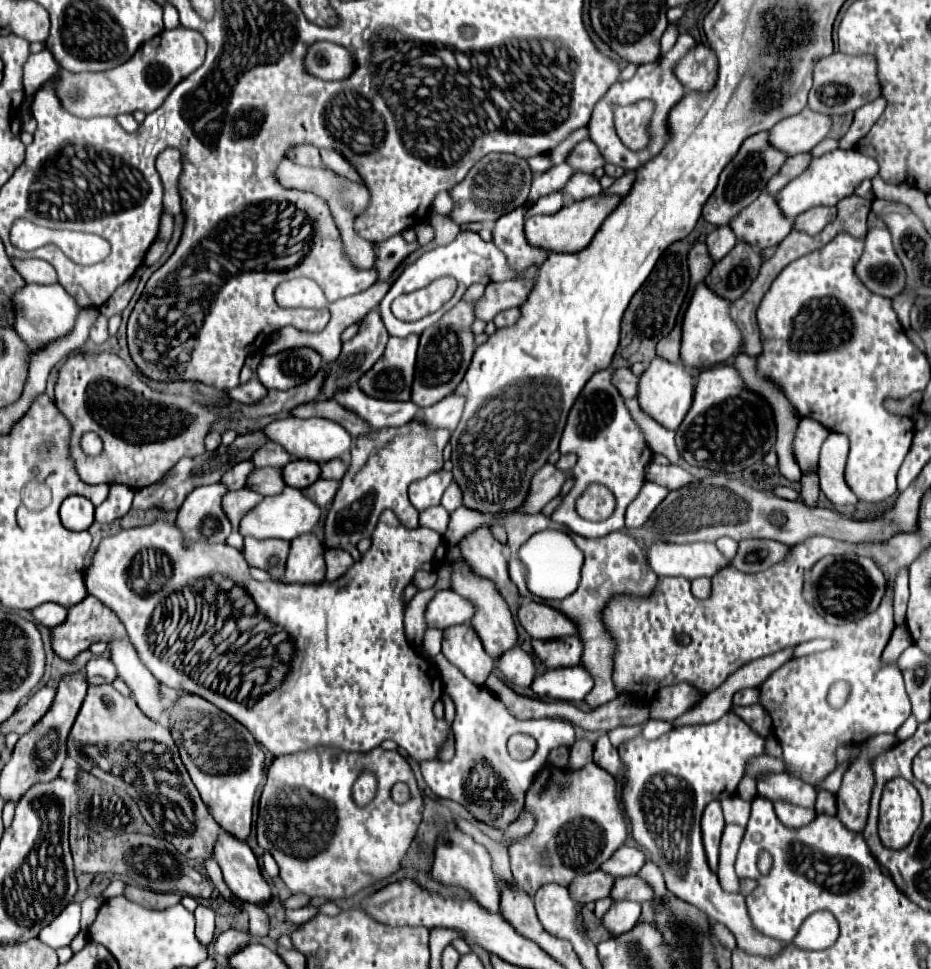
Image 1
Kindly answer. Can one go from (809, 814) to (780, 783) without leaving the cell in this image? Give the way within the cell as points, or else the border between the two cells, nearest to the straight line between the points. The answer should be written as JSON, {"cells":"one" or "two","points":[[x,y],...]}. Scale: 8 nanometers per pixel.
{"cells":"two","points":[[774,803],[777,800],[786,800],[789,801],[791,804],[796,804],[797,806],[804,806],[805,808],[814,808]]}

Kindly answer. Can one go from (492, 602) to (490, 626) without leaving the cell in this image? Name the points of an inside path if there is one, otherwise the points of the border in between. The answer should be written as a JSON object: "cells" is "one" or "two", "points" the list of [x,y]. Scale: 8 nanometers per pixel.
{"cells":"one","points":[[491,614]]}

